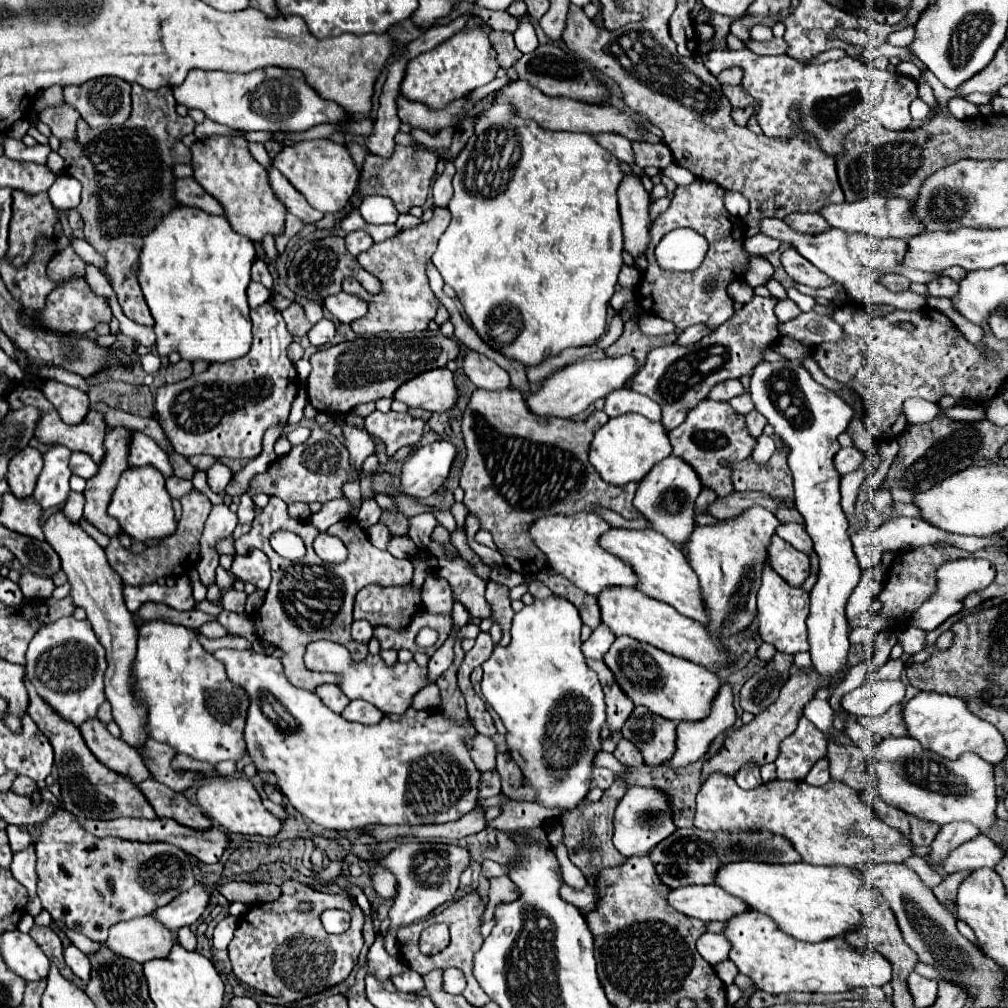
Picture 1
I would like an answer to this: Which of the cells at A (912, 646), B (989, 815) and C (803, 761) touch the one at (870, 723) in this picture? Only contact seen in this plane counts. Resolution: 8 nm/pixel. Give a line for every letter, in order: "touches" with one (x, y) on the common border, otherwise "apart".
A: apart
B: touches (893, 736)
C: apart

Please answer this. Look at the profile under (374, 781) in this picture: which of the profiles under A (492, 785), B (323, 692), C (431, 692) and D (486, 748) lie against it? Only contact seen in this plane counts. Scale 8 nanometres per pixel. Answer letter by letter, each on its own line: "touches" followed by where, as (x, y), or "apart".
A: touches (478, 784)
B: touches (325, 704)
C: touches (424, 708)
D: touches (471, 755)

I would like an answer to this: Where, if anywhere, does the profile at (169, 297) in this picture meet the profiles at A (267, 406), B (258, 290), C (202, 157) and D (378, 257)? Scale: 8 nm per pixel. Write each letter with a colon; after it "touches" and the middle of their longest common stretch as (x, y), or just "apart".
A: touches (250, 346)
B: touches (246, 294)
C: touches (238, 232)
D: apart

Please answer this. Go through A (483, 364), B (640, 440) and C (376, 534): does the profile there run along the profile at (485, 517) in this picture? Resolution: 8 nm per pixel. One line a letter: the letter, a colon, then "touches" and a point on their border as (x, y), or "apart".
A: touches (493, 389)
B: touches (595, 467)
C: apart

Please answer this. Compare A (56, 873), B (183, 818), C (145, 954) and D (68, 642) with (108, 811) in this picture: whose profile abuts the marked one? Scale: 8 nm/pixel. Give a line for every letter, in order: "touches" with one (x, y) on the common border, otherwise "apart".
A: touches (68, 811)
B: touches (147, 800)
C: apart
D: touches (48, 704)

